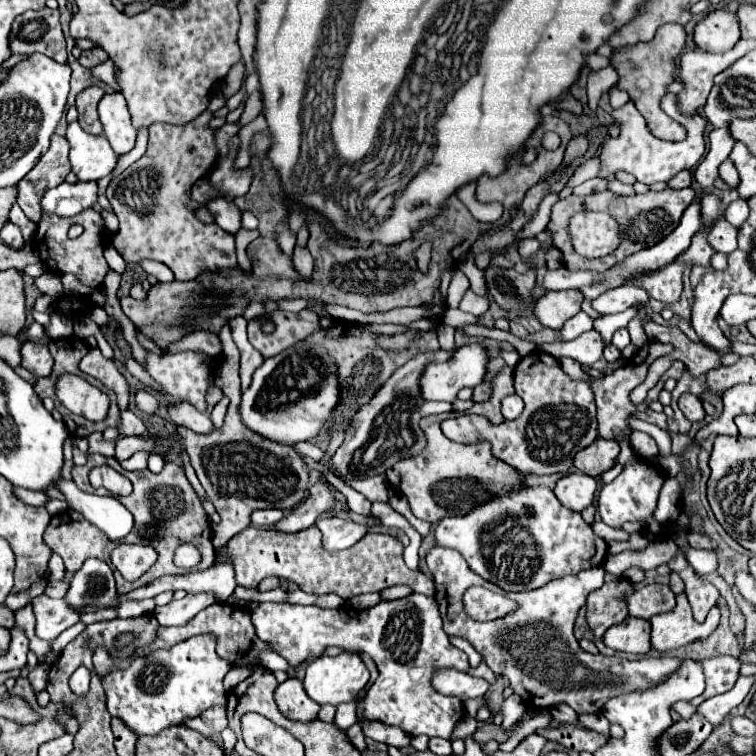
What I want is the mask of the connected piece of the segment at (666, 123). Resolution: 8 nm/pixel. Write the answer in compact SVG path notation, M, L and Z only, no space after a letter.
M665 23L661 29L657 29L657 35L649 43L641 43L637 47L619 47L613 49L611 55L611 67L619 73L619 89L625 89L629 97L635 101L639 113L645 117L649 131L657 139L665 141L683 141L685 139L685 129L679 123L673 123L671 117L667 117L661 107L659 99L667 93L667 83L675 79L675 59L683 53L685 47L685 29L683 25L677 23Z

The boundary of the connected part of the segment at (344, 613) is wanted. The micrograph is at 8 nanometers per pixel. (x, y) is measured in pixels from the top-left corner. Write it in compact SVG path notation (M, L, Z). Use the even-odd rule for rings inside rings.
M413 593L405 599L385 601L353 615L349 615L347 607L324 609L315 605L259 603L257 609L249 611L249 617L257 637L287 659L291 667L299 667L305 659L321 657L325 649L333 645L351 653L367 653L379 665L379 677L365 697L365 719L395 725L409 735L425 733L429 737L449 739L455 725L465 715L459 697L445 697L431 685L435 669L469 669L467 655L449 643L447 633L443 631L439 605L433 597ZM305 623L313 625L305 627Z

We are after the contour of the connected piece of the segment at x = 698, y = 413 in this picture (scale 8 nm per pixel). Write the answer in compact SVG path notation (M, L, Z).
M681 395L679 397L679 409L683 411L683 415L689 419L689 421L701 421L705 417L705 411L703 411L703 403L697 395Z

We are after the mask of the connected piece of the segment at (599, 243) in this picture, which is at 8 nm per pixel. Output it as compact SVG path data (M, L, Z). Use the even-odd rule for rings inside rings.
M577 213L569 219L573 249L583 257L603 257L619 245L619 225L605 213Z

